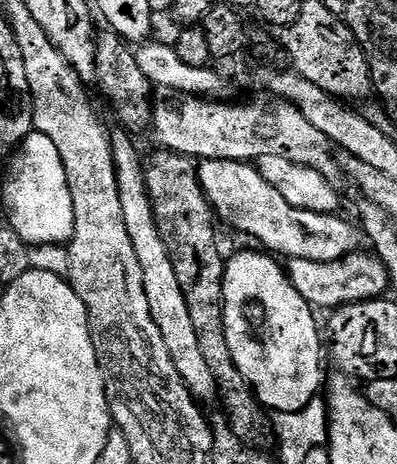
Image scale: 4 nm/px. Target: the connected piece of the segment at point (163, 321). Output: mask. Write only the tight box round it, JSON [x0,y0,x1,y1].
[110,130,218,405]

